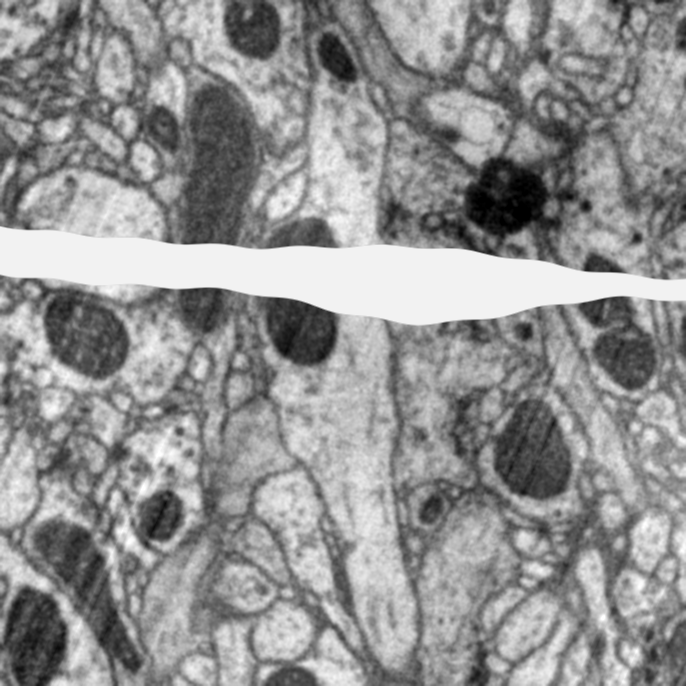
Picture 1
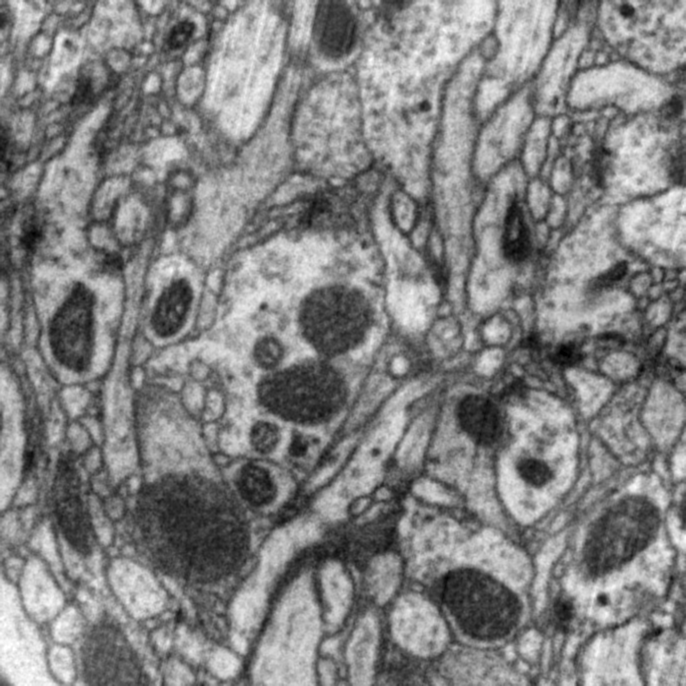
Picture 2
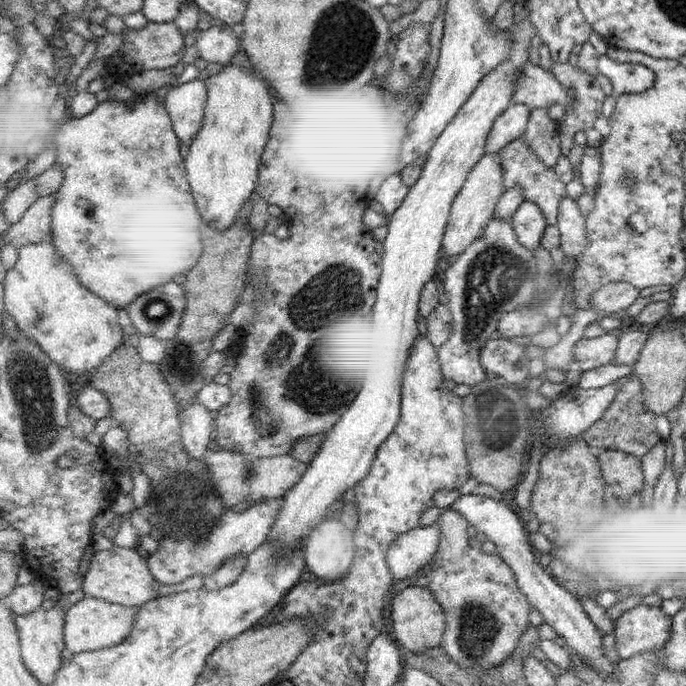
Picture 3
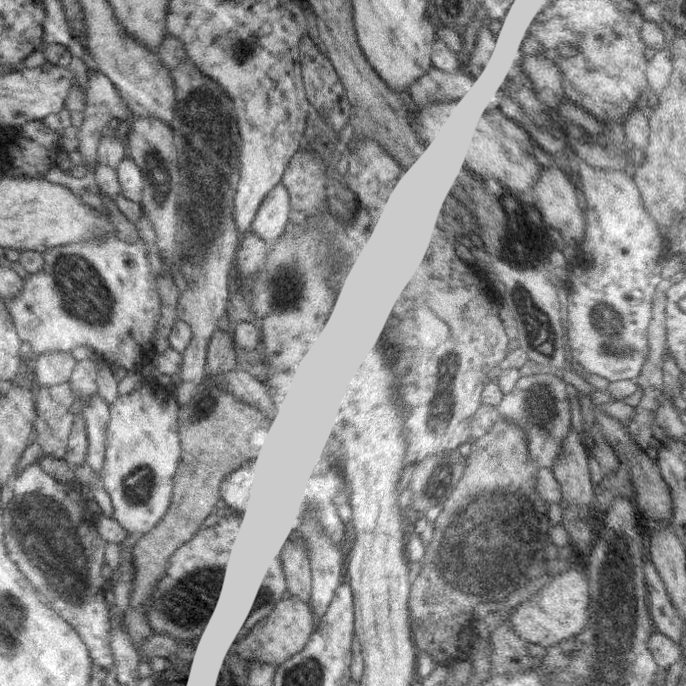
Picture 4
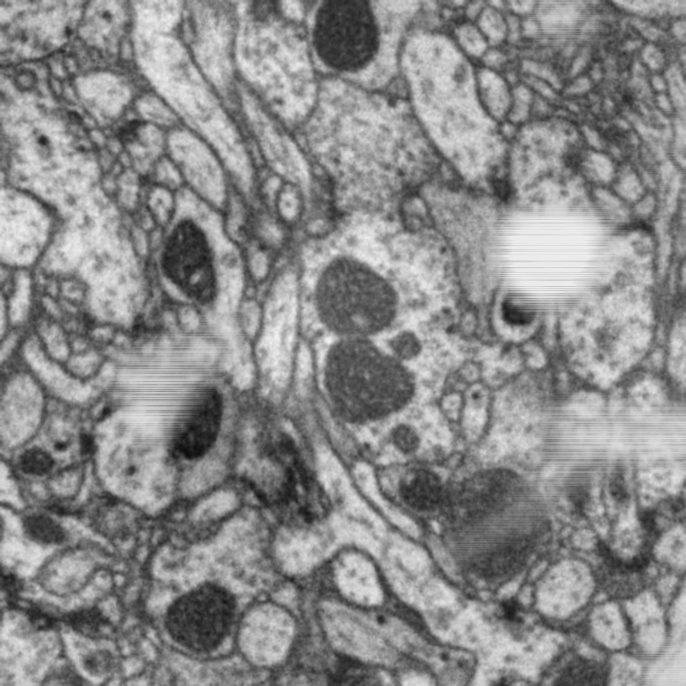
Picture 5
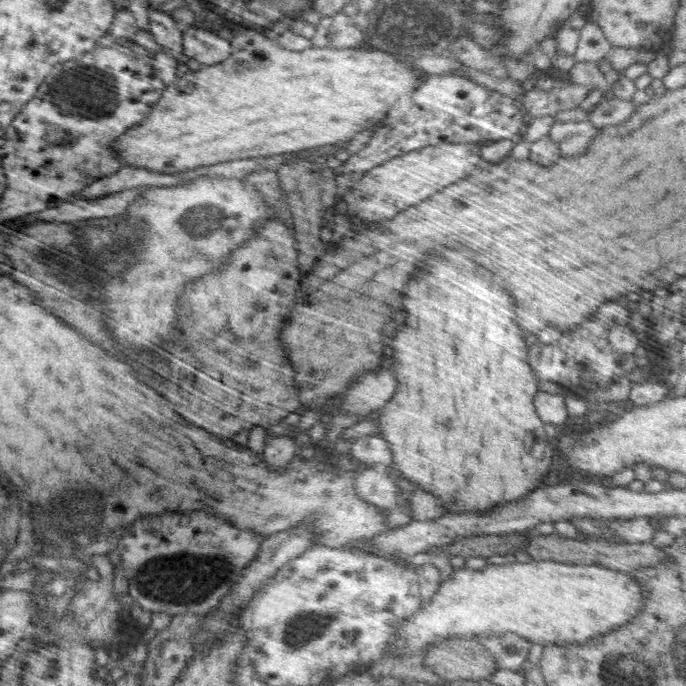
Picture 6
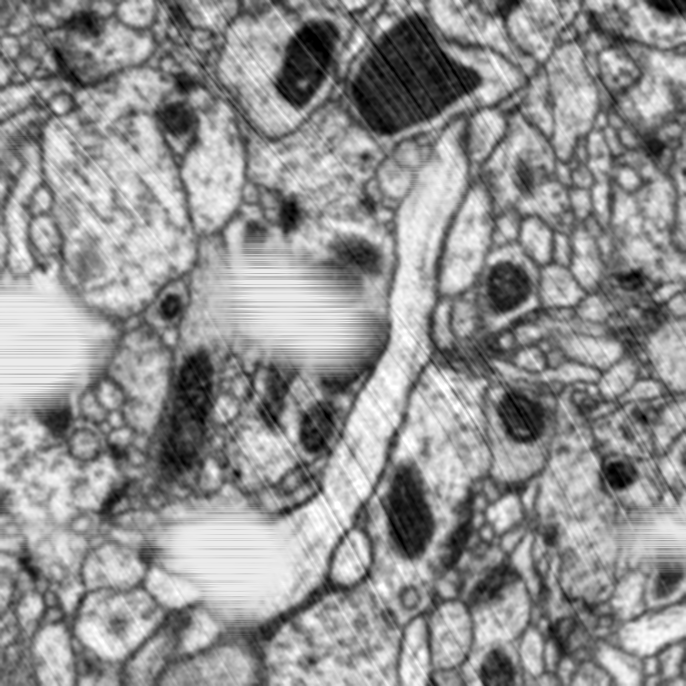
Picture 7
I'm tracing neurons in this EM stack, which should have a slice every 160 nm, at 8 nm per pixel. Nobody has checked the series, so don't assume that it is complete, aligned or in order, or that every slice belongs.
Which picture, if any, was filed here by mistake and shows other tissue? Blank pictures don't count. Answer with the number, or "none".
6

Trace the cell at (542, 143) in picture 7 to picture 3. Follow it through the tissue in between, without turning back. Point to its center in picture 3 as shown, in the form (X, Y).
(522, 168)

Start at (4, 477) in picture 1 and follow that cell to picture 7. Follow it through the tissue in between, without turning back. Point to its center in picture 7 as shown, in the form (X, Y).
(676, 348)

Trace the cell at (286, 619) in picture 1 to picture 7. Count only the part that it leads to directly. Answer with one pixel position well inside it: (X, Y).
(451, 632)

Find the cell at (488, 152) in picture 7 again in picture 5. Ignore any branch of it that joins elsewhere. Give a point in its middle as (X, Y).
(150, 110)

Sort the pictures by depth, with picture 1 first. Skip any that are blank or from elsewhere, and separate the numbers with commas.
1, 4, 2, 5, 3, 7

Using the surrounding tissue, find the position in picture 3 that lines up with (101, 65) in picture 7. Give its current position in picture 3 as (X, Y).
(130, 62)

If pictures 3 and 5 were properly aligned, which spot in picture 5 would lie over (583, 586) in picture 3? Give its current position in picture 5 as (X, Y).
(97, 583)

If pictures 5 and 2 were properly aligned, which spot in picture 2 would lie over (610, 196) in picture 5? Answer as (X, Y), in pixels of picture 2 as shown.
(72, 200)

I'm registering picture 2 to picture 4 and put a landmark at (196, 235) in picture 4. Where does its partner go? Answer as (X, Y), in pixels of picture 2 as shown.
(480, 240)

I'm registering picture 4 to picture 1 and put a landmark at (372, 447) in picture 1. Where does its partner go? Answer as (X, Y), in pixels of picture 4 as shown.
(400, 413)

